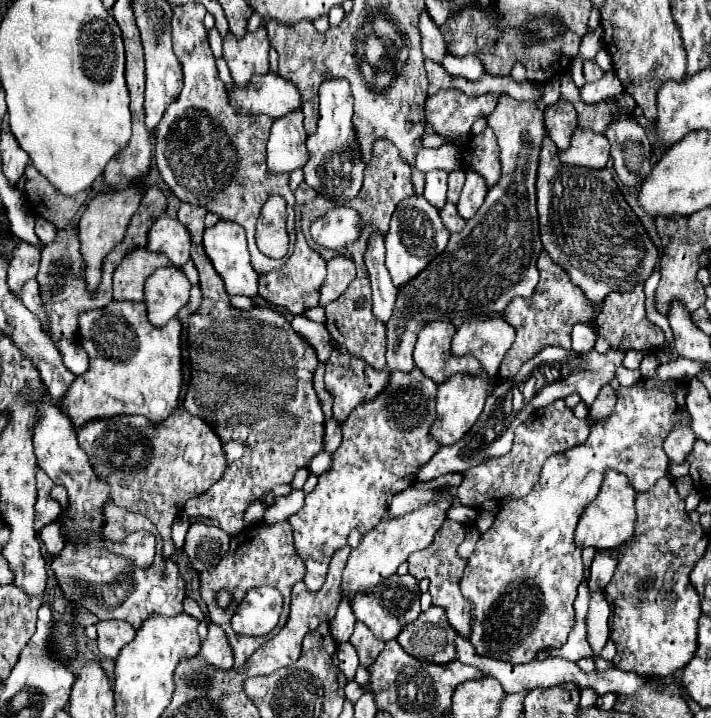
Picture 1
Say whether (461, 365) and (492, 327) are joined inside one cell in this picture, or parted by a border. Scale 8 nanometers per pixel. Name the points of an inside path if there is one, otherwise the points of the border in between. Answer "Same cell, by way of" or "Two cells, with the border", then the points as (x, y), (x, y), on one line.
Two cells, with the border (457, 326), (451, 344), (451, 350), (454, 354), (454, 357), (466, 356), (467, 354), (473, 355), (481, 363), (481, 366), (483, 366), (484, 374)

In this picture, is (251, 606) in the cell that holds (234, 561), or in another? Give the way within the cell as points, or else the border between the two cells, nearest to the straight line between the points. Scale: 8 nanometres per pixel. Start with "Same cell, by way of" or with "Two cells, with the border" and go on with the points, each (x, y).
Two cells, with the border (274, 589), (273, 587), (251, 588), (247, 592), (242, 602), (238, 604), (238, 608), (236, 609), (236, 612), (232, 615), (231, 618)

